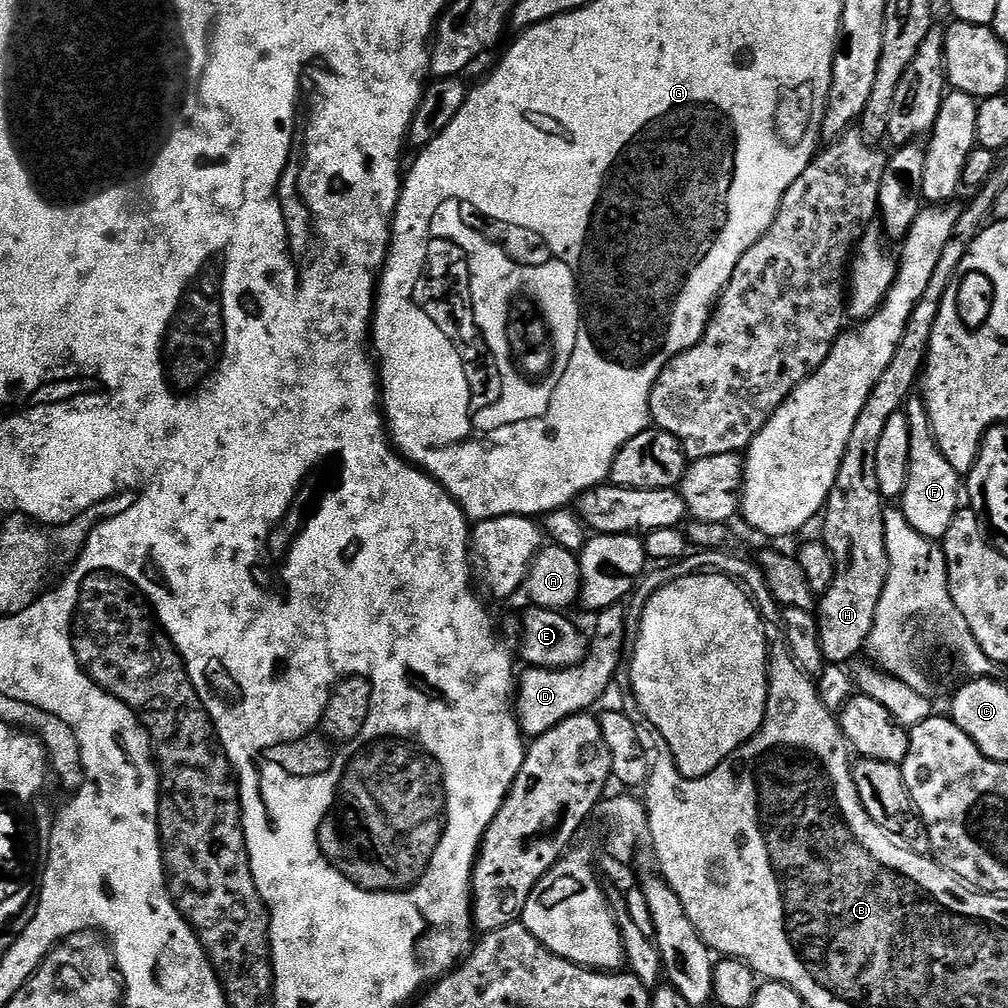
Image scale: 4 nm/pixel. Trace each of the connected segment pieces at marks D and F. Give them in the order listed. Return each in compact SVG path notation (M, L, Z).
M623 607L603 609L595 617L596 633L590 636L588 657L580 664L569 668L525 667L519 673L514 693L516 718L525 737L535 738L546 734L558 722L580 712L595 709L595 704L604 696L608 683L620 668L620 655L624 652L624 612Z
M923 395L909 396L906 411L910 422L910 470L906 478L906 490L899 497L898 507L906 522L910 522L918 534L927 540L940 542L962 507L962 476L954 470L954 466L950 466L950 462L946 462L946 454L942 454L934 438Z

